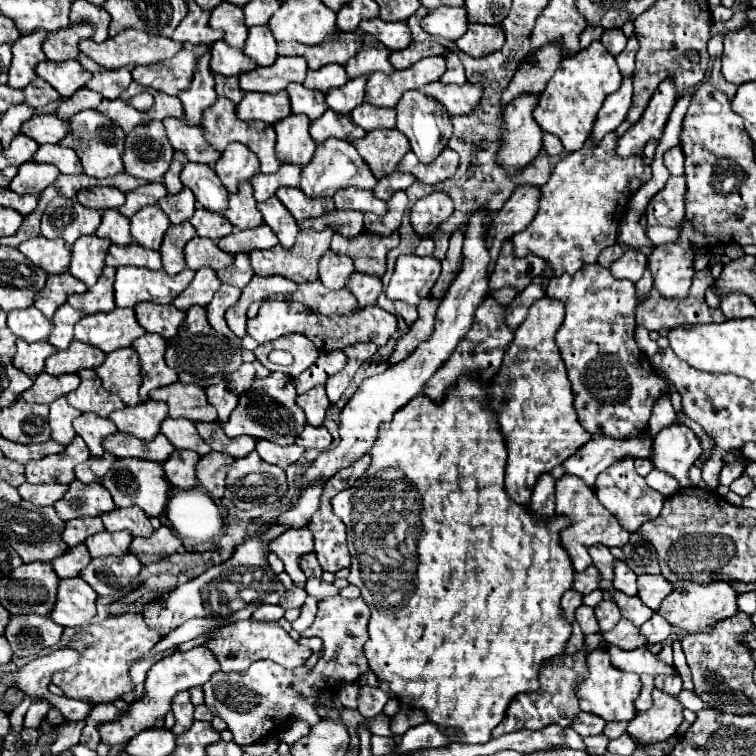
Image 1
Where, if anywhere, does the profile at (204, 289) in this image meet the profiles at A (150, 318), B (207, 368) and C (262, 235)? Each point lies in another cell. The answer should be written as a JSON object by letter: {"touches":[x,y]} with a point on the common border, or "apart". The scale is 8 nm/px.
{"A":{"touches":[177,307]},"B":{"touches":[194,305]},"C":"apart"}

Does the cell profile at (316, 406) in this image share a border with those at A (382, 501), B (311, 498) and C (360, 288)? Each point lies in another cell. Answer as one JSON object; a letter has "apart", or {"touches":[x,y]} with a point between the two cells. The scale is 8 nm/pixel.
{"A":"apart","B":"apart","C":"apart"}

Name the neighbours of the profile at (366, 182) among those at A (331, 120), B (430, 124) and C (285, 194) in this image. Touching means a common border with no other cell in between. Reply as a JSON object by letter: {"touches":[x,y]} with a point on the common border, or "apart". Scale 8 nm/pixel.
{"A":{"touches":[335,137]},"B":"apart","C":{"touches":[311,196]}}

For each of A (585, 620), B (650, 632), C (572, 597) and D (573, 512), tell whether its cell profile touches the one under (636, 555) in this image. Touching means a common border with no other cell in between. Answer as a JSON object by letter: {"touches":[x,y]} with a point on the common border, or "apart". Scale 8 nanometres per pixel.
{"A":"apart","B":"apart","C":"apart","D":{"touches":[627,540]}}

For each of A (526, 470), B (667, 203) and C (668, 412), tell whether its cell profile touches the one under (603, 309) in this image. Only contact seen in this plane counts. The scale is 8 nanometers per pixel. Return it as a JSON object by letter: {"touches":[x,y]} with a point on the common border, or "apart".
{"A":{"touches":[565,366]},"B":"apart","C":{"touches":[652,411]}}

